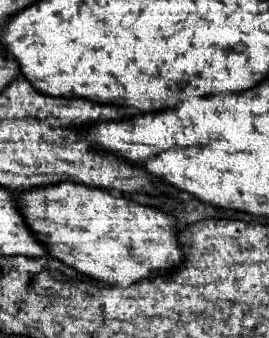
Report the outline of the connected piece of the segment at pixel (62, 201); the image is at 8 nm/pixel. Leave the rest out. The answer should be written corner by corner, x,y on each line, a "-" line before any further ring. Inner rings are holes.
62,182
56,186
46,186
44,190
28,190
18,194
18,204
28,222
34,236
48,248
48,254
66,266
96,278
100,282
108,282
110,286
130,286
144,278
156,278
158,272
166,272
172,266
184,262
184,250
178,242
178,226
176,218
160,208
144,206
132,202
124,196
114,196
102,188
88,188
74,182

